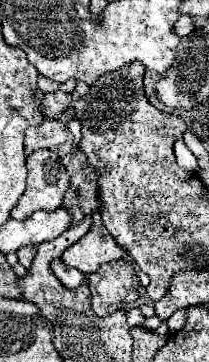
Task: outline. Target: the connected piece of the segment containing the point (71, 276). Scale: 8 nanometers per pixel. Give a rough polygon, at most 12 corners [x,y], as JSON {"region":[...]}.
{"region":[[61,259],[51,269],[65,287],[79,287],[85,279],[77,269],[69,269]]}

